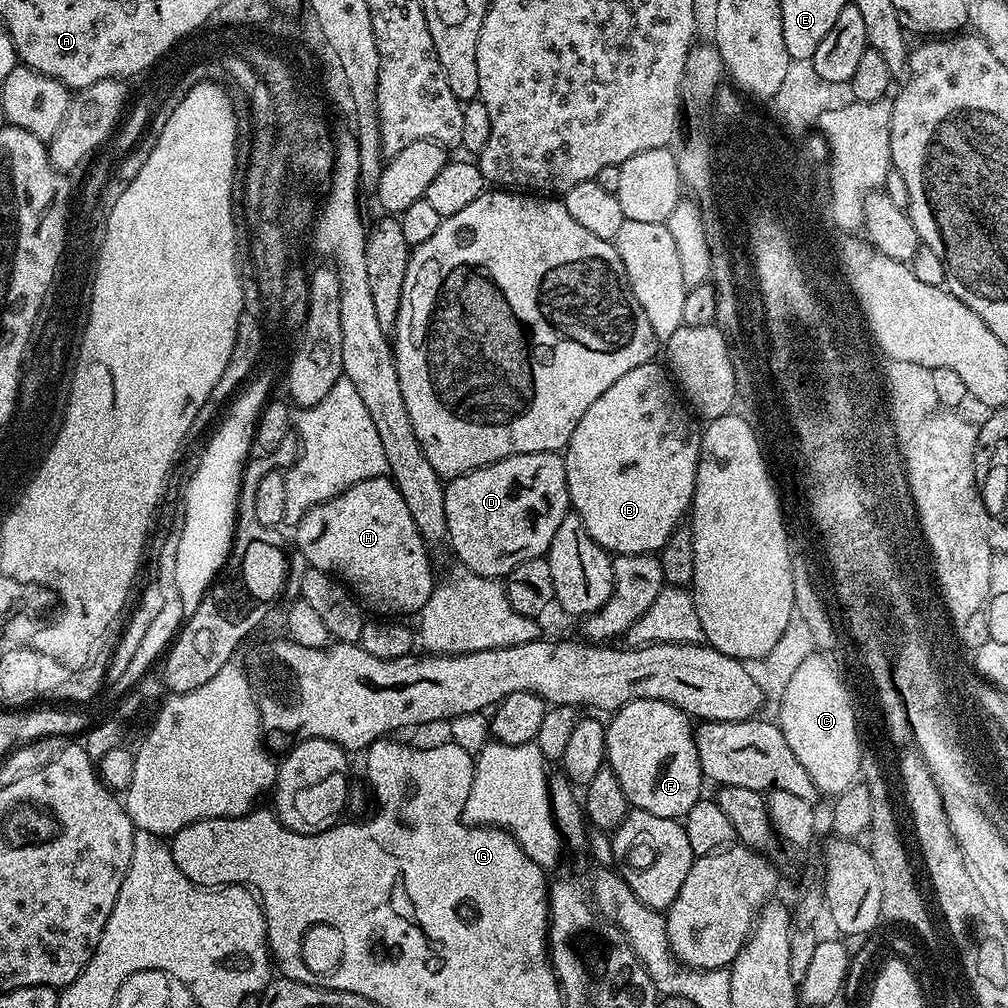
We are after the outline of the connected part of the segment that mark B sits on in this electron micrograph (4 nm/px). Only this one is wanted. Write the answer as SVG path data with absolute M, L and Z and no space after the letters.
M649 362L622 374L622 378L582 414L582 422L574 426L574 434L563 453L571 507L586 526L590 538L610 554L659 553L692 507L702 432L692 425L693 413L682 399L673 377L661 368L656 362Z

